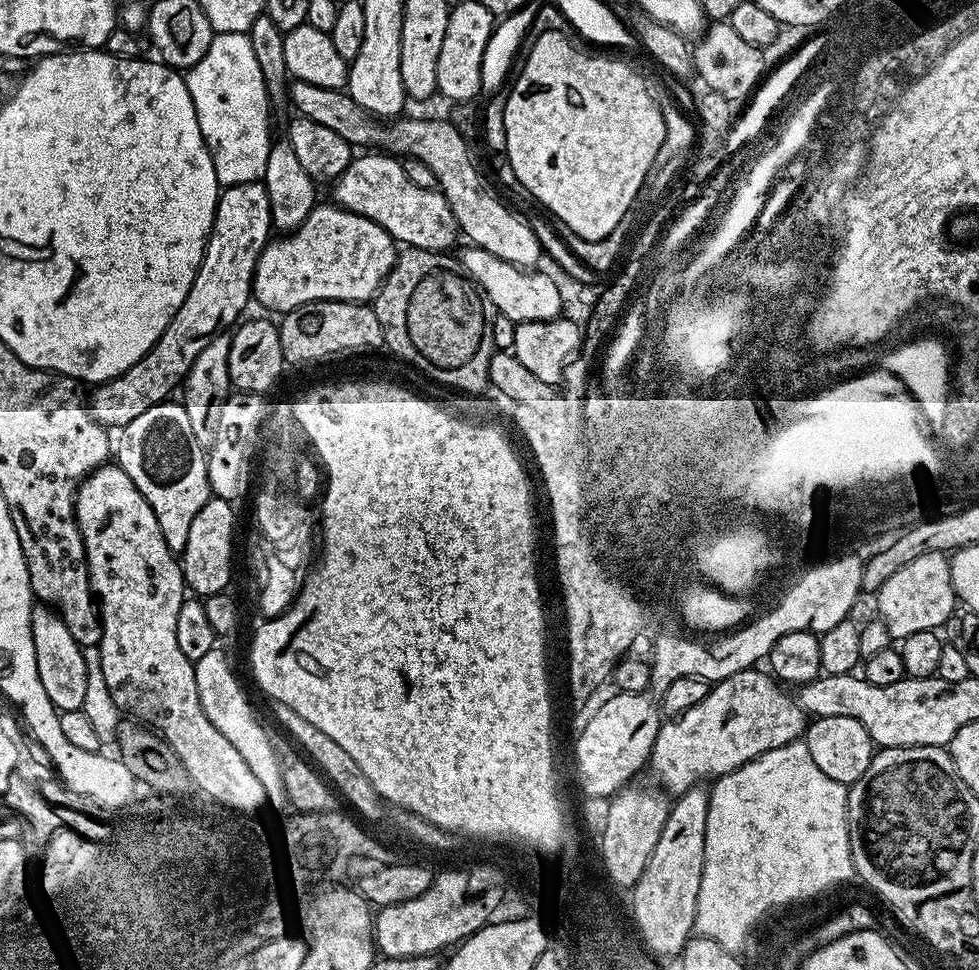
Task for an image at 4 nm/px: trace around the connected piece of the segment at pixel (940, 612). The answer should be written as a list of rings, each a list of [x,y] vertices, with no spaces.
[[[928,552],[921,557],[908,560],[906,566],[894,570],[884,579],[884,584],[875,593],[876,608],[879,619],[883,620],[884,625],[893,641],[899,642],[905,640],[910,634],[919,632],[931,632],[933,630],[943,629],[945,622],[954,615],[958,608],[958,597],[954,586],[952,585],[952,566],[949,557],[943,552]]]

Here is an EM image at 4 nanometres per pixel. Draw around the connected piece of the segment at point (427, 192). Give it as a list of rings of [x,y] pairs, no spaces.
[[[391,154],[357,155],[350,162],[350,166],[346,166],[346,170],[331,185],[331,188],[333,196],[331,199],[339,207],[358,214],[362,218],[370,218],[370,222],[382,226],[382,230],[389,232],[393,240],[401,245],[431,252],[444,252],[451,249],[448,247],[455,242],[456,236],[458,237],[456,219],[450,210],[450,202],[446,202],[444,195],[436,188],[414,186],[414,182],[410,182],[410,178],[406,178],[403,163]]]

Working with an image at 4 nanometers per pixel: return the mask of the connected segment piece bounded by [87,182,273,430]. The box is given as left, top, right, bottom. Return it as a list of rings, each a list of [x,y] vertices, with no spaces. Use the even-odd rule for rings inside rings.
[[[263,183],[235,184],[221,191],[220,201],[216,203],[212,232],[208,235],[208,244],[204,248],[204,257],[198,266],[196,277],[182,306],[178,306],[174,318],[170,318],[170,322],[158,338],[158,342],[154,342],[152,349],[137,364],[130,366],[130,370],[126,370],[122,375],[114,377],[112,380],[106,380],[103,384],[91,389],[90,399],[87,401],[88,411],[99,424],[109,430],[125,428],[127,424],[134,422],[134,418],[138,418],[138,414],[150,410],[150,406],[163,404],[173,395],[172,391],[175,388],[177,391],[183,385],[190,366],[194,366],[194,358],[198,358],[198,354],[202,354],[202,350],[206,350],[206,346],[210,346],[210,342],[219,332],[231,329],[245,315],[245,313],[243,314],[244,307],[247,306],[248,300],[250,304],[253,299],[252,279],[256,263],[260,252],[268,245],[272,231],[270,202]]]

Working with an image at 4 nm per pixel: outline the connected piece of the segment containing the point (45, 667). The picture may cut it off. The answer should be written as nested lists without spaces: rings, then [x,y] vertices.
[[[36,606],[32,609],[32,637],[38,666],[38,678],[46,690],[46,698],[60,712],[78,712],[83,709],[86,698],[86,662],[84,649],[74,642],[74,634],[66,630],[66,622],[51,608]]]

